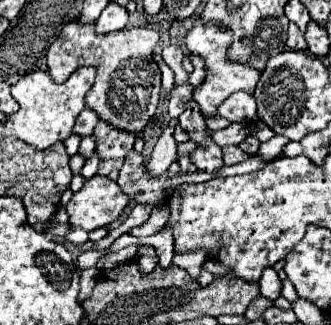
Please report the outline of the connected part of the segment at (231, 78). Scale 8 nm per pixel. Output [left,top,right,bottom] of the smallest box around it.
[184,16,260,116]

